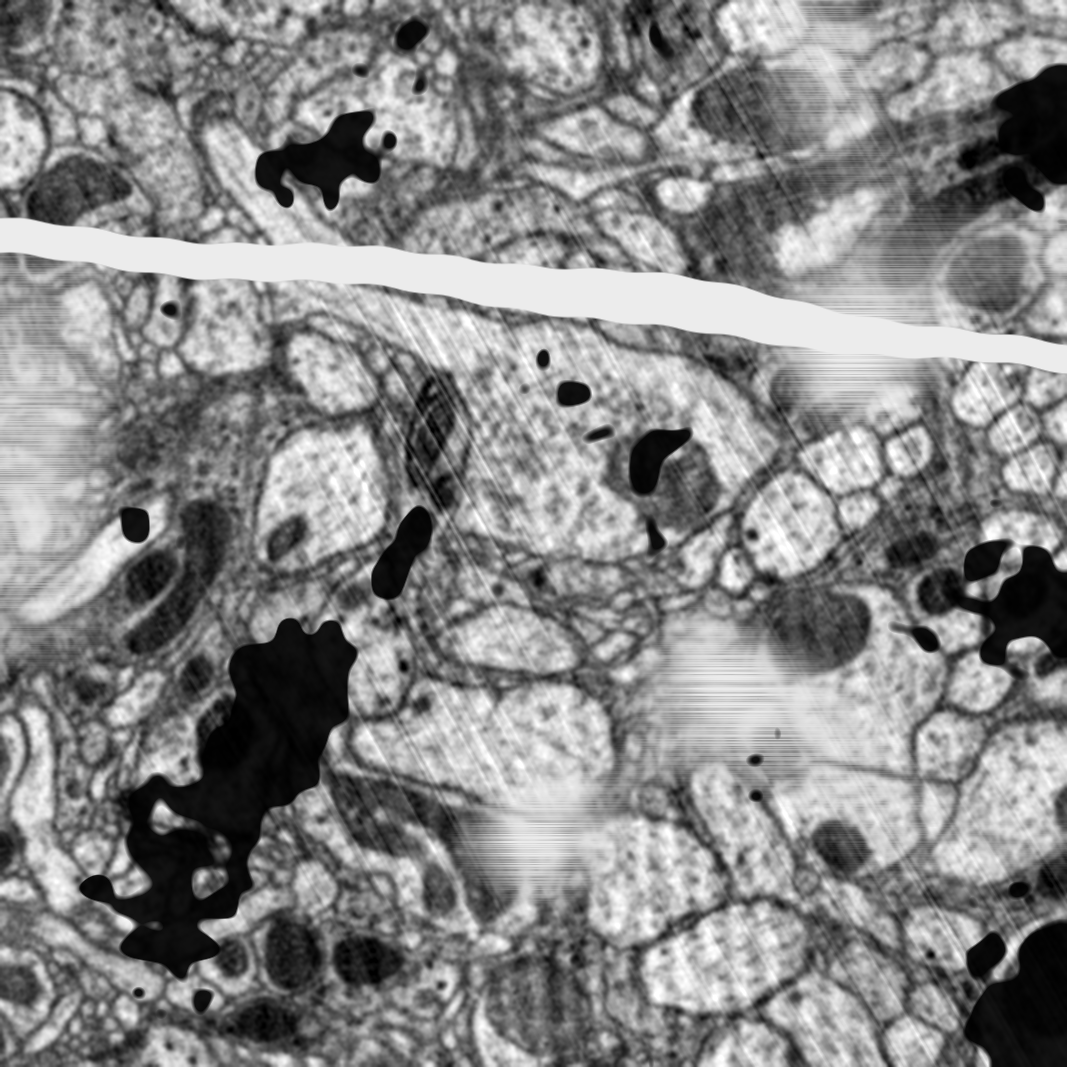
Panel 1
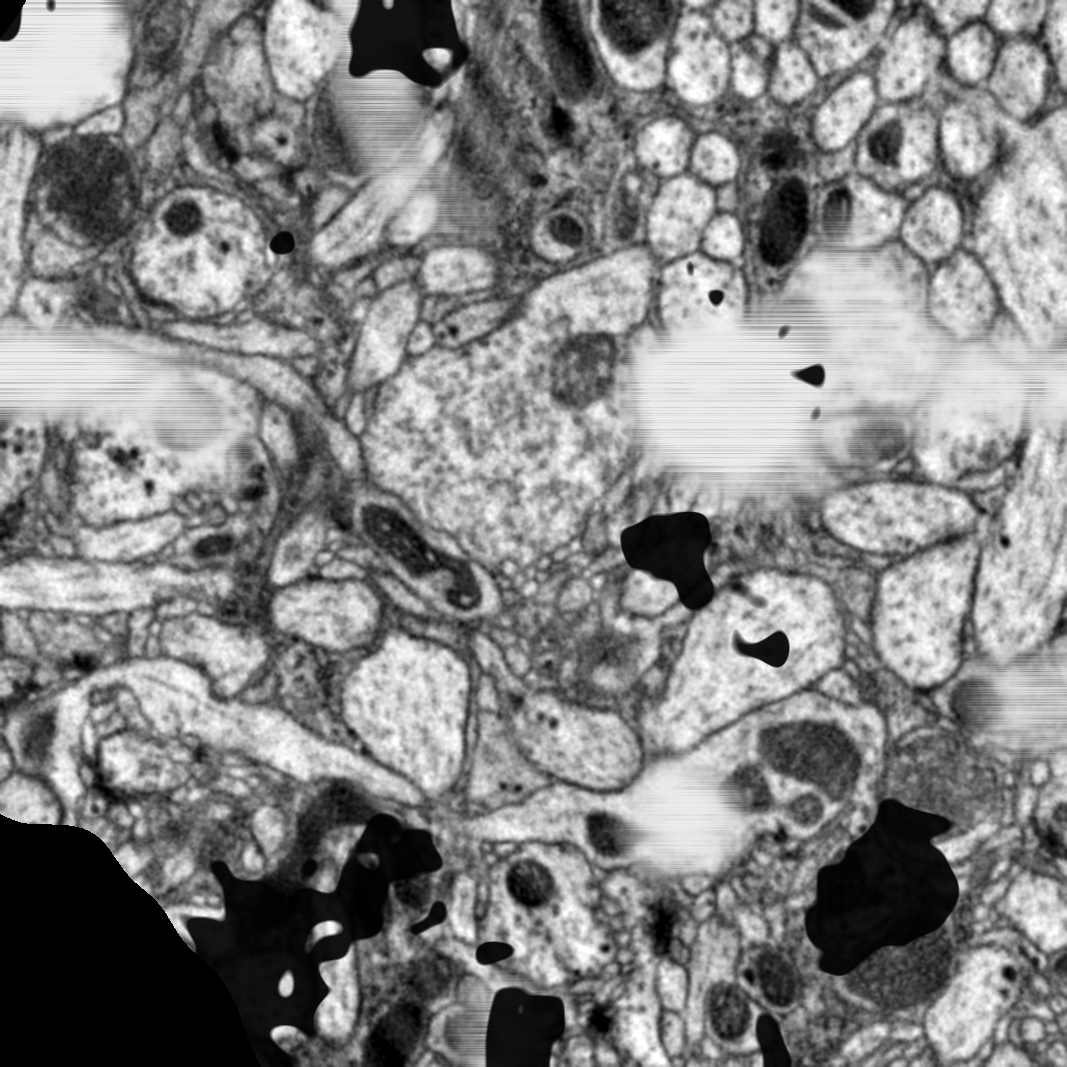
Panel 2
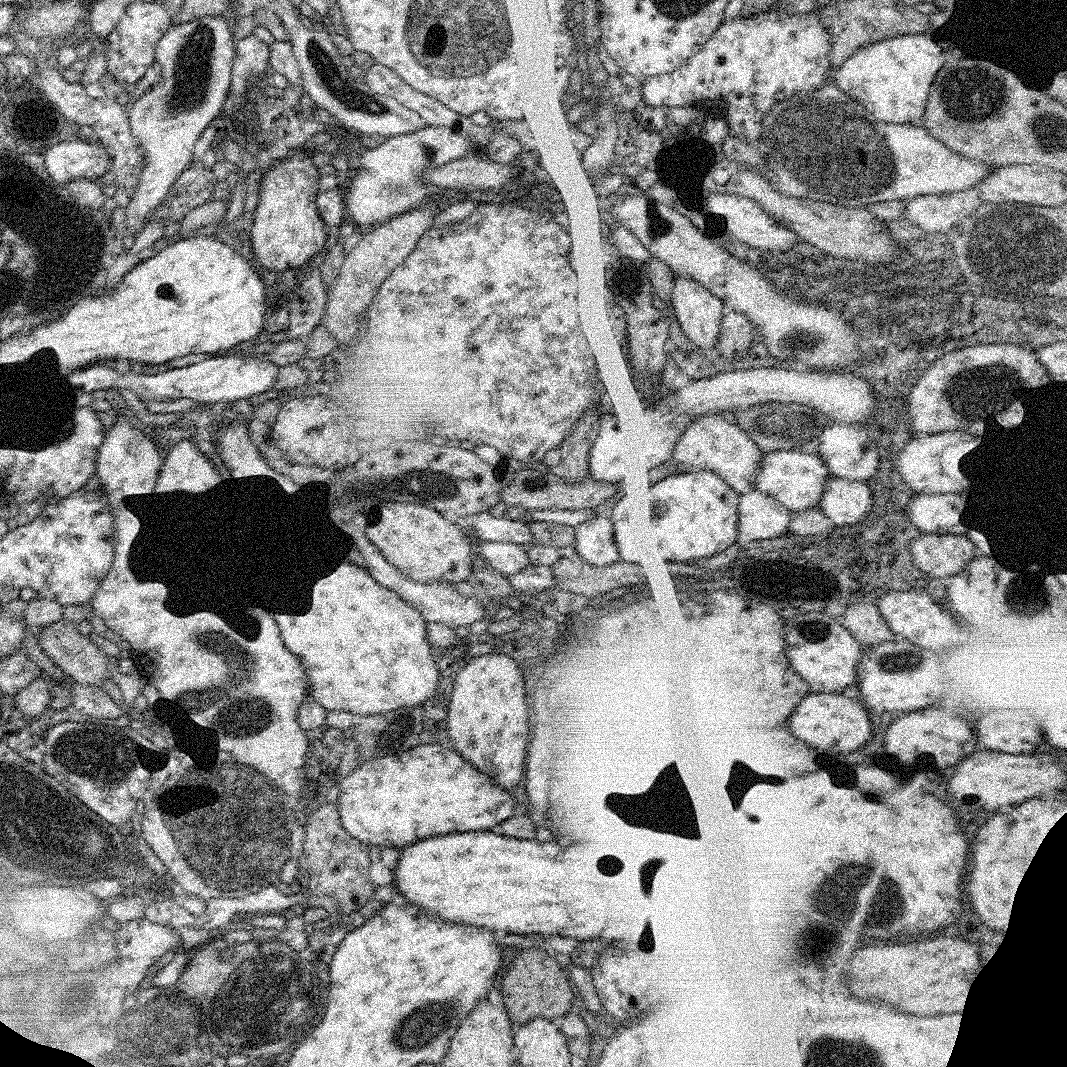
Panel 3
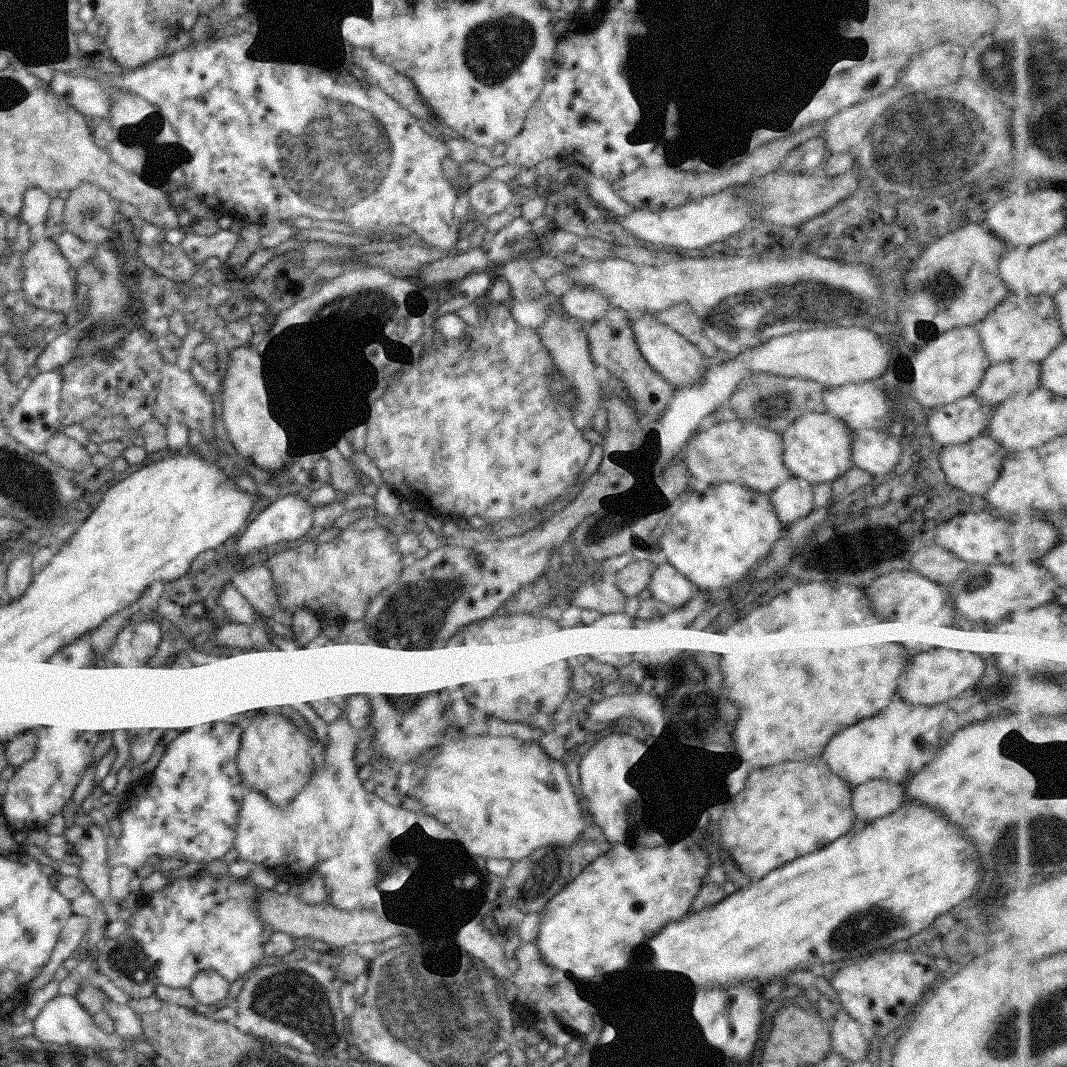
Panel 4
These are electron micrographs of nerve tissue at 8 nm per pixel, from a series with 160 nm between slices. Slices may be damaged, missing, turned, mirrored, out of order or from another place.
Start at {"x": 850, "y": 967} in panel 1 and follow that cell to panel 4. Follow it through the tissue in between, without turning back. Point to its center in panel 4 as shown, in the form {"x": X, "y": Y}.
{"x": 800, "y": 1037}

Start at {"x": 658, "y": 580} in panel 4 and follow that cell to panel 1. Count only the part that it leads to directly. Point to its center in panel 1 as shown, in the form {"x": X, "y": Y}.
{"x": 736, "y": 574}

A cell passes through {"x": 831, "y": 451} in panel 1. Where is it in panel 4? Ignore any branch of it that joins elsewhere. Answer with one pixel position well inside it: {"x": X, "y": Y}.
{"x": 818, "y": 448}

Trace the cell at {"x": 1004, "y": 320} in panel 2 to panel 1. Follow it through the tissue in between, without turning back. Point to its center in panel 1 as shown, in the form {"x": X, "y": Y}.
{"x": 937, "y": 800}

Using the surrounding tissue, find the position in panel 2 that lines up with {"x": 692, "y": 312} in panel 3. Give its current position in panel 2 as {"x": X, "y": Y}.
{"x": 510, "y": 261}

